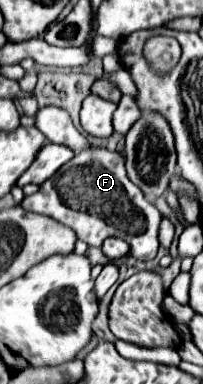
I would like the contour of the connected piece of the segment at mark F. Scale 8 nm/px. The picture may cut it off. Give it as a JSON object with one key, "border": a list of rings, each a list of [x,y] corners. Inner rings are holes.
{"border":[[[90,147],[90,151],[82,151],[74,155],[62,169],[58,169],[46,183],[40,185],[40,189],[34,195],[24,197],[22,207],[26,211],[34,211],[40,215],[48,215],[56,219],[62,225],[68,225],[76,231],[78,239],[84,241],[90,247],[102,247],[102,241],[106,237],[118,237],[124,239],[130,245],[130,253],[136,259],[148,261],[156,257],[156,251],[160,247],[158,243],[158,225],[160,225],[160,211],[144,197],[144,193],[128,179],[124,169],[124,157],[120,153],[112,153],[104,147]]]}

